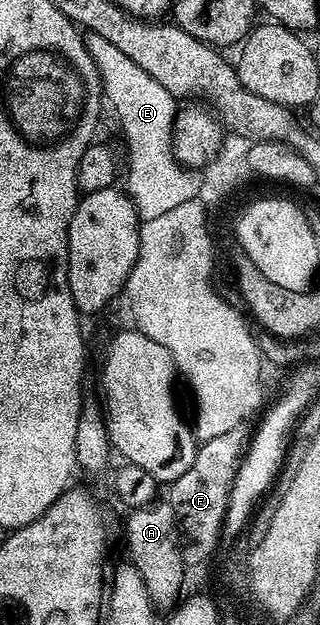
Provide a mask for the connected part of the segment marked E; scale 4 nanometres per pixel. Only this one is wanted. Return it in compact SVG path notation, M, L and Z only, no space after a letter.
M87 33L83 43L99 72L106 104L119 116L119 125L123 128L124 135L127 136L125 169L128 169L128 173L125 192L135 204L140 222L157 219L159 216L173 211L173 207L181 207L181 203L196 200L201 191L200 170L186 168L178 163L172 150L172 133L177 110L176 97L169 91L165 91L165 87L161 87L161 83L157 83L157 79L153 79L153 75L149 75L144 69L137 67L137 63L133 63L133 59L128 59L118 47L113 47L113 43L107 42L103 36Z

